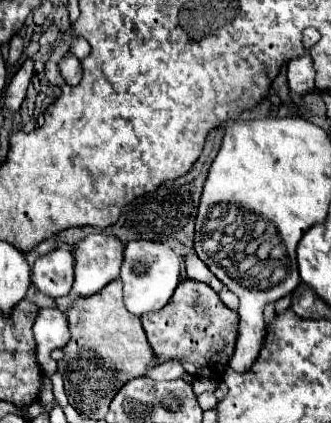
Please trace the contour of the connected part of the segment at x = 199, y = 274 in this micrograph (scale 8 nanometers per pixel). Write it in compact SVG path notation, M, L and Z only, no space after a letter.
M187 253L183 257L185 261L185 271L187 271L187 277L193 279L193 281L203 281L207 283L211 289L215 289L217 293L223 289L223 283L207 269L207 265L203 265L203 261L199 261L199 257L195 257L195 253Z

